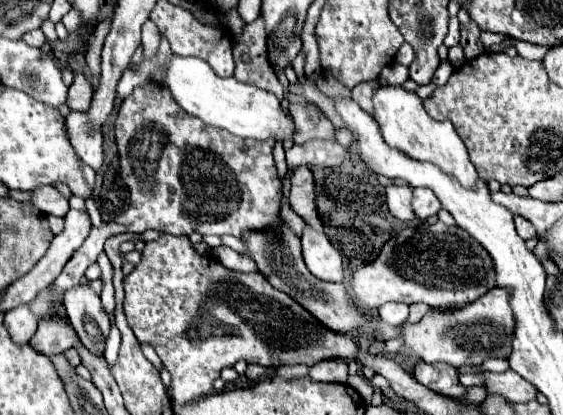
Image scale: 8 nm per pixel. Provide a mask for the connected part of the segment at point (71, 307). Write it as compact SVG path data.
M77 285L63 293L63 305L81 343L91 353L103 353L111 323L99 295L89 285Z

